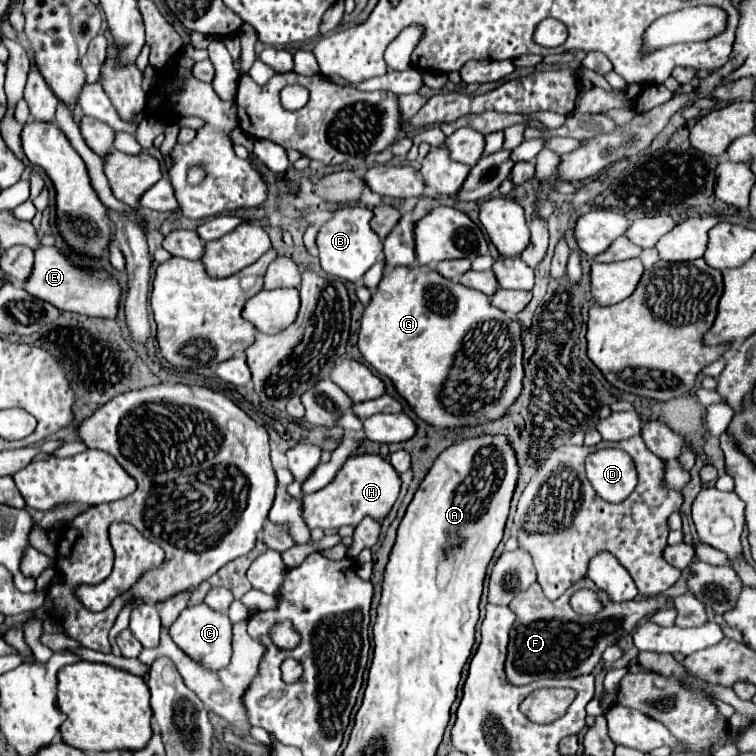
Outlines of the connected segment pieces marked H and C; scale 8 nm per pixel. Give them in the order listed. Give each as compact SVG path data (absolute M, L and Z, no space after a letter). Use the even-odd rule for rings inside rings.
M356 454L350 456L344 466L338 470L336 478L302 498L304 502L304 520L308 528L340 528L340 526L358 526L364 516L370 516L378 522L382 522L388 512L392 510L398 494L400 494L400 476L396 474L394 466L386 462L378 454Z
M198 604L198 606L190 606L190 608L182 610L178 620L168 628L168 634L184 654L188 654L192 660L200 662L204 668L220 670L220 668L230 664L230 656L232 656L232 622L226 614L214 612L206 604Z

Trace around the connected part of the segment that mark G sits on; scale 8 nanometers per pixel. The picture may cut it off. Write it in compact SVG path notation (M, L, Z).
M396 266L388 272L384 272L376 292L372 294L364 314L362 314L362 328L358 334L358 348L362 358L376 368L378 372L382 372L384 376L388 376L394 384L394 388L398 390L398 394L402 398L406 398L406 402L410 404L410 408L428 424L436 426L436 428L450 428L450 426L472 426L472 424L480 424L480 422L488 422L494 418L500 418L506 414L506 410L512 406L514 398L518 398L520 390L522 390L522 340L520 340L520 332L522 326L518 320L508 318L506 314L502 314L502 310L494 308L490 304L490 298L478 290L466 288L458 282L452 282L444 276L440 276L432 266Z

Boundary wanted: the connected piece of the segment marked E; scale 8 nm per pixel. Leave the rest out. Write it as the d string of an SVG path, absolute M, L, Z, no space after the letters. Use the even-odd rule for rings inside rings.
M44 246L36 250L34 270L28 282L24 282L24 290L34 294L36 298L52 302L60 310L106 318L106 320L114 320L118 316L118 304L122 296L120 282L106 268L78 266L68 256L64 256L56 246Z

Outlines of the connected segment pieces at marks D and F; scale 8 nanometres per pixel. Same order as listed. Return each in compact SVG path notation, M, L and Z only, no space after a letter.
M602 448L592 452L586 458L586 472L598 496L606 502L626 500L638 484L632 456L620 452L618 448Z
M584 576L576 584L572 584L556 602L550 602L544 596L538 582L534 582L528 590L518 594L518 598L510 602L510 610L516 614L516 622L510 630L506 658L506 676L510 682L522 686L538 678L574 678L580 674L590 674L598 666L602 652L610 644L616 644L622 636L630 634L644 616L658 610L666 602L664 596L624 602L612 602L610 596L602 596L602 614L580 616L568 604L568 598L580 588L598 592L594 582Z

